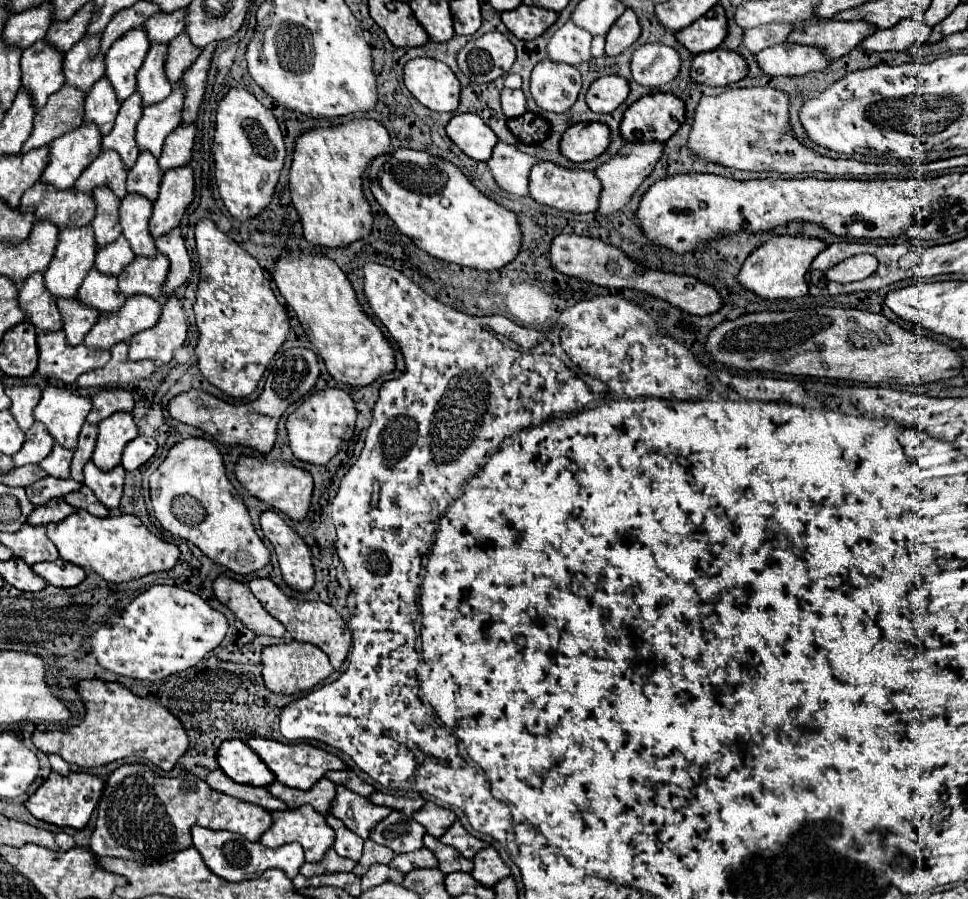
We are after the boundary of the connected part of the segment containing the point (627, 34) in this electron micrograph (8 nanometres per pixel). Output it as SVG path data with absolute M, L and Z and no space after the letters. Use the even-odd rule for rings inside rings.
M626 10L610 28L608 36L606 36L606 54L608 56L618 56L620 52L624 52L628 46L632 46L638 36L640 36L640 24L638 24L638 16L634 14L634 10Z

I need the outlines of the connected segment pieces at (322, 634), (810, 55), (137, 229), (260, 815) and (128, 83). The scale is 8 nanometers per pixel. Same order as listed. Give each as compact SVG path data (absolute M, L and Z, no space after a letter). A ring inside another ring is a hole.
M254 578L250 582L250 590L260 600L260 604L268 610L268 614L274 616L280 624L284 624L284 628L292 634L296 642L308 642L318 646L320 650L326 652L334 670L340 670L352 644L352 632L332 606L324 602L298 602L294 598L288 598L272 580L266 580L266 578Z
M782 42L756 54L760 68L770 76L802 76L814 70L824 70L830 60L818 46L802 46Z
M128 194L120 206L122 234L128 238L136 256L154 258L158 254L154 238L150 238L148 220L152 214L152 202L140 194Z
M124 764L108 776L102 790L90 850L96 856L126 858L150 864L190 848L190 828L194 824L210 830L228 830L242 834L248 840L258 840L270 826L270 812L256 804L220 794L194 774L164 778L146 764Z
M138 26L138 30L130 30L126 38L118 38L118 42L110 46L106 54L106 76L110 78L120 102L136 92L136 72L140 70L148 48L150 40L142 26Z

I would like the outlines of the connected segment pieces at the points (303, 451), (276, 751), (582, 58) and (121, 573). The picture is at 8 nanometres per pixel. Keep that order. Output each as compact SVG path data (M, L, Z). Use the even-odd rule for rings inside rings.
M326 388L310 398L306 398L286 420L286 432L288 432L288 446L292 454L310 464L324 466L328 464L340 450L340 444L350 440L354 434L354 422L356 422L356 408L352 398L340 390L340 388Z
M252 738L246 742L260 758L262 762L270 768L274 778L290 788L300 788L308 790L314 782L318 782L328 770L346 770L346 764L334 756L332 752L326 752L322 748L310 746L310 744L282 744L276 740L266 740L266 738Z
M568 20L560 30L554 32L548 44L548 58L552 62L566 62L570 66L580 66L592 58L590 54L592 34Z
M78 510L58 524L48 524L48 536L56 544L62 560L72 562L80 568L92 568L104 580L114 584L142 578L150 572L172 570L180 556L178 546L156 538L140 522L140 518L132 514L96 518L84 510Z

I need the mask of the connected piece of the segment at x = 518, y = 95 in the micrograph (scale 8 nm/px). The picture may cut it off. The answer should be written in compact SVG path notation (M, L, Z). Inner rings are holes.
M502 90L502 110L506 118L516 118L526 112L526 96L522 90Z

